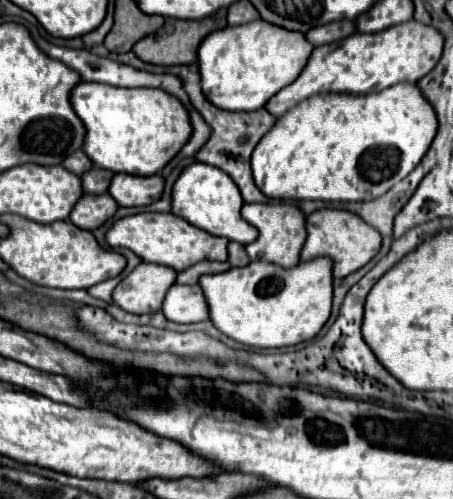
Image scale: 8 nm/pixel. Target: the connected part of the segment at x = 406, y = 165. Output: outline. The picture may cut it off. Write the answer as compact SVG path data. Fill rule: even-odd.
M399 83L367 95L321 93L289 109L259 141L251 157L253 177L271 199L369 201L387 193L417 167L437 133L437 125L435 109L423 97L417 83Z

